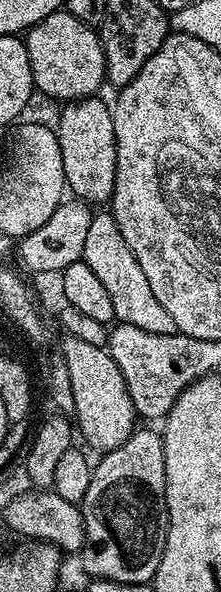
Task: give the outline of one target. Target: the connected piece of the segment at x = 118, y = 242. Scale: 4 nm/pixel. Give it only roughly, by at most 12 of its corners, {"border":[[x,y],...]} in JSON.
{"border":[[93,214],[82,262],[116,319],[177,334],[112,214]]}

